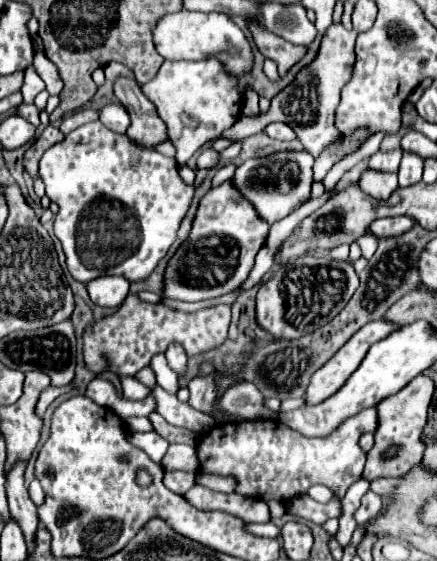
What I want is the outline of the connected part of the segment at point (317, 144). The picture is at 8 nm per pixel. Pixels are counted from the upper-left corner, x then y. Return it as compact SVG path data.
M330 25L328 33L322 37L318 57L296 75L294 83L290 83L284 91L280 91L272 99L270 111L260 113L258 117L240 117L228 131L222 133L222 137L232 139L232 141L242 141L250 135L260 133L272 121L284 121L284 123L292 125L298 141L314 157L326 145L336 143L340 139L340 133L334 127L334 111L336 111L336 105L340 101L342 87L352 79L352 73L354 73L354 63L356 63L354 39L356 39L356 33L346 31L342 25Z

